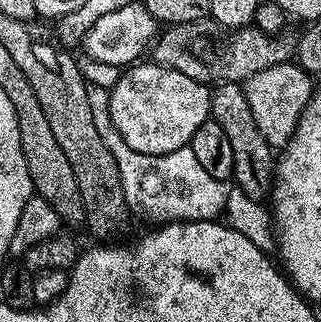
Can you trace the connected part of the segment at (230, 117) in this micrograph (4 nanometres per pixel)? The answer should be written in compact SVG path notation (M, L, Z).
M221 82L220 88L212 91L211 118L218 125L222 125L222 133L230 140L230 147L234 153L235 186L252 199L266 200L268 190L273 190L274 180L278 175L278 159L274 154L274 148L262 137L262 129L258 129L258 121L250 109L250 101L245 88L239 82Z

